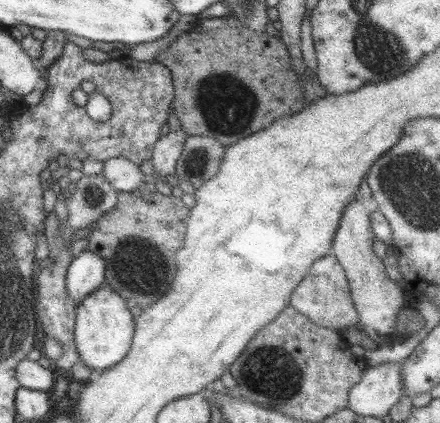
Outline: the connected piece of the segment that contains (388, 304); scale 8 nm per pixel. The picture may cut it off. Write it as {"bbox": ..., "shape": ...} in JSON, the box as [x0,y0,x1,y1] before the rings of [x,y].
{"bbox":[331,197,406,346],"shape":[[[352,197],[348,205],[344,205],[344,211],[340,215],[337,229],[332,240],[331,253],[336,256],[337,264],[340,265],[348,281],[349,295],[358,315],[357,327],[364,335],[376,344],[390,346],[393,330],[397,325],[396,316],[402,307],[406,307],[403,299],[403,283],[396,283],[388,279],[382,261],[374,253],[374,235],[370,227],[370,211]]]}

